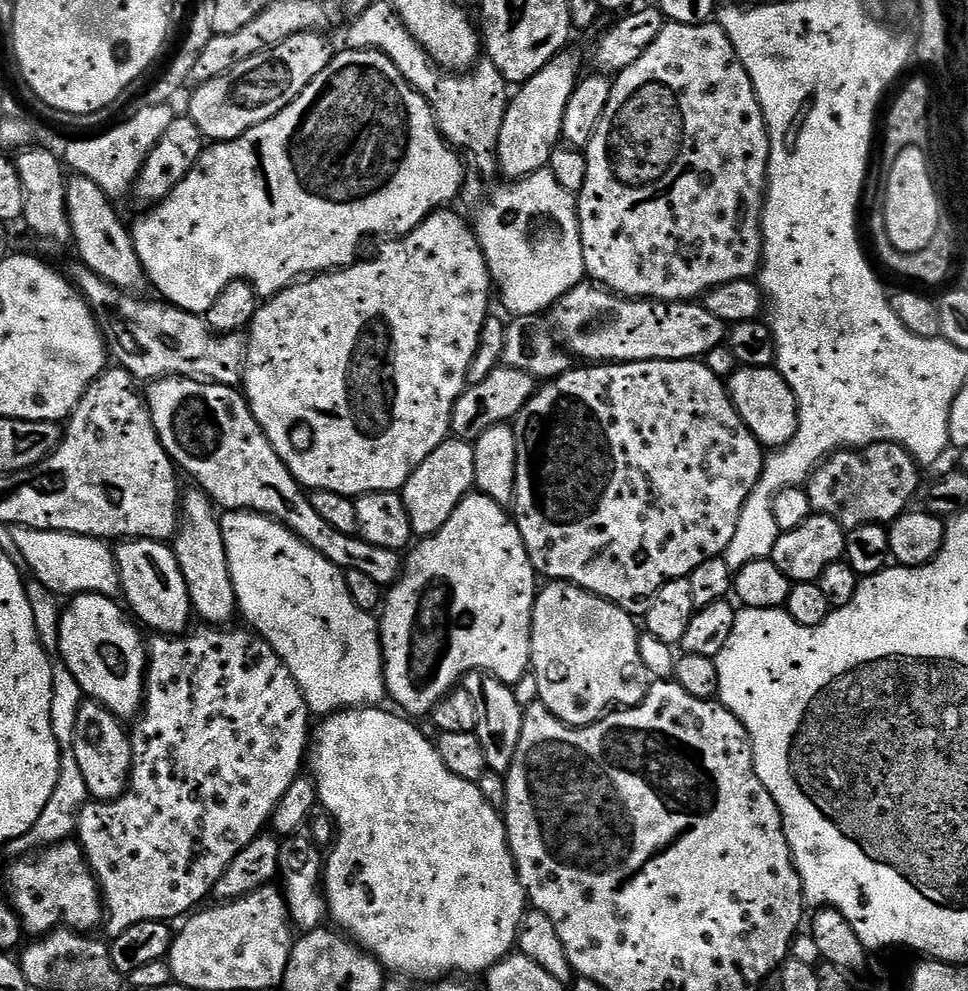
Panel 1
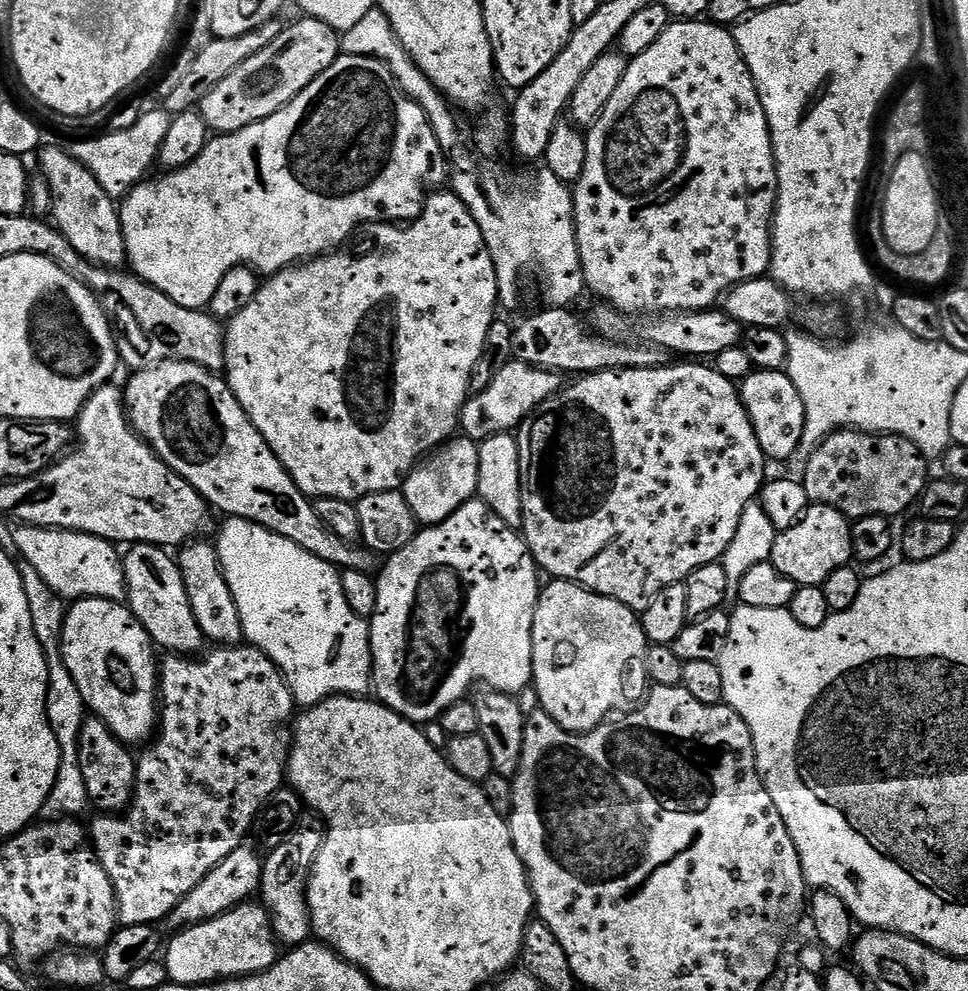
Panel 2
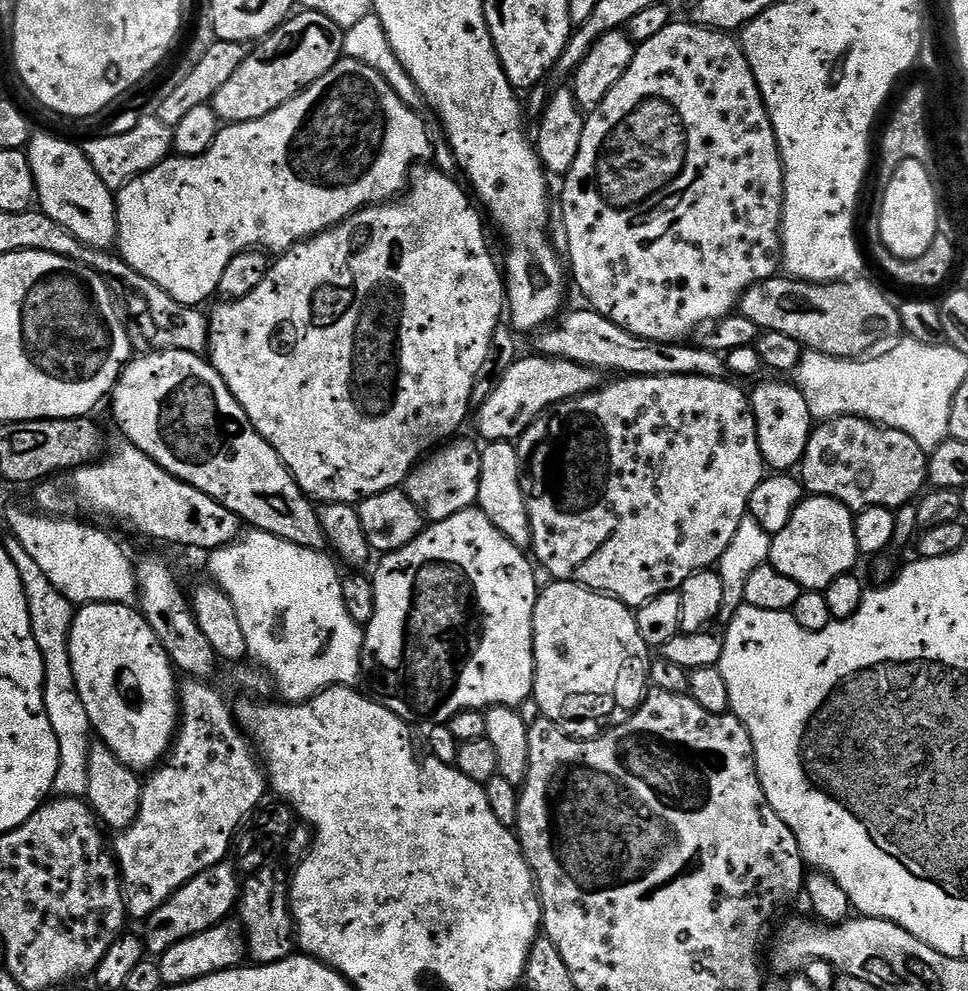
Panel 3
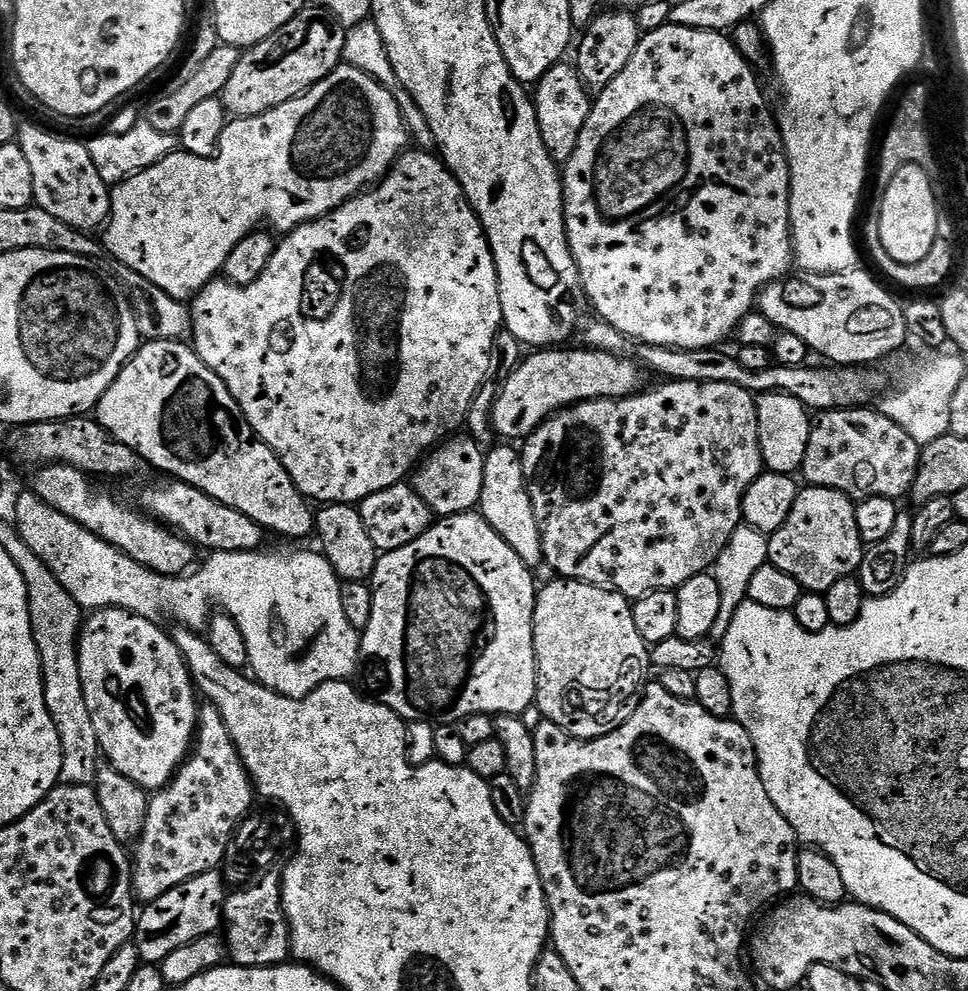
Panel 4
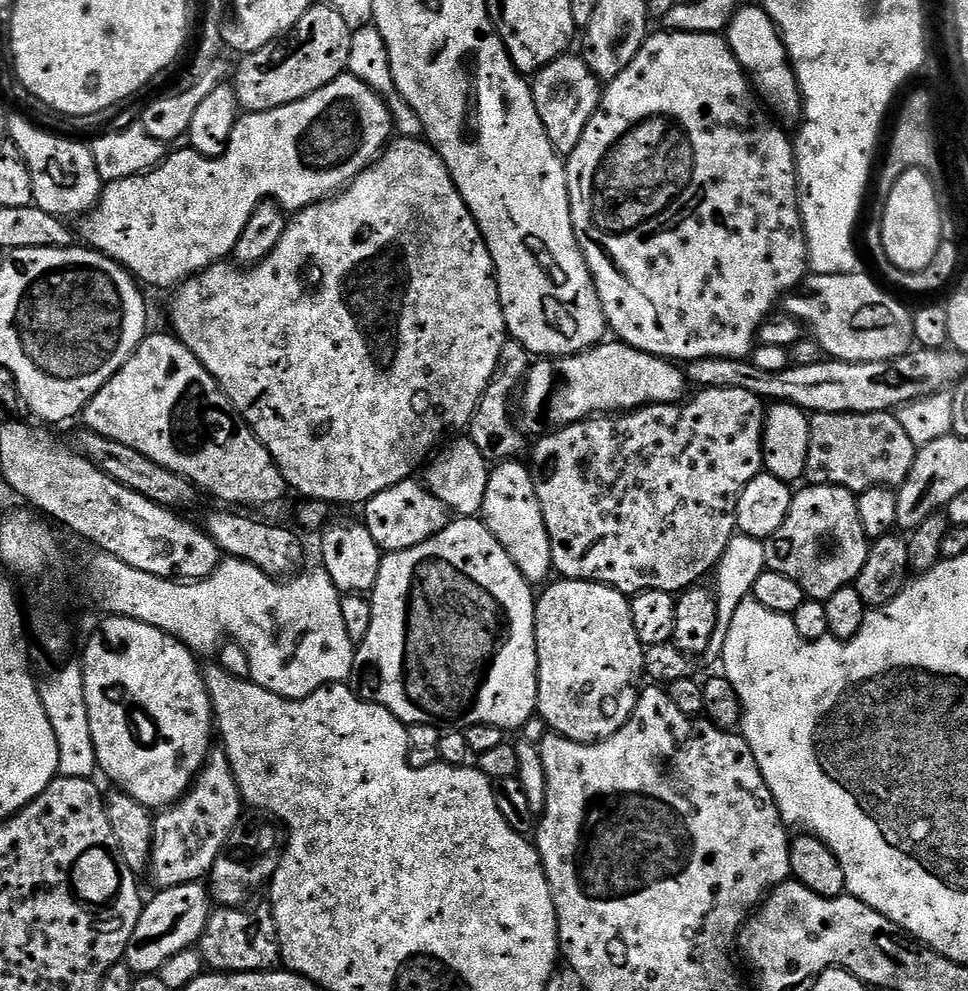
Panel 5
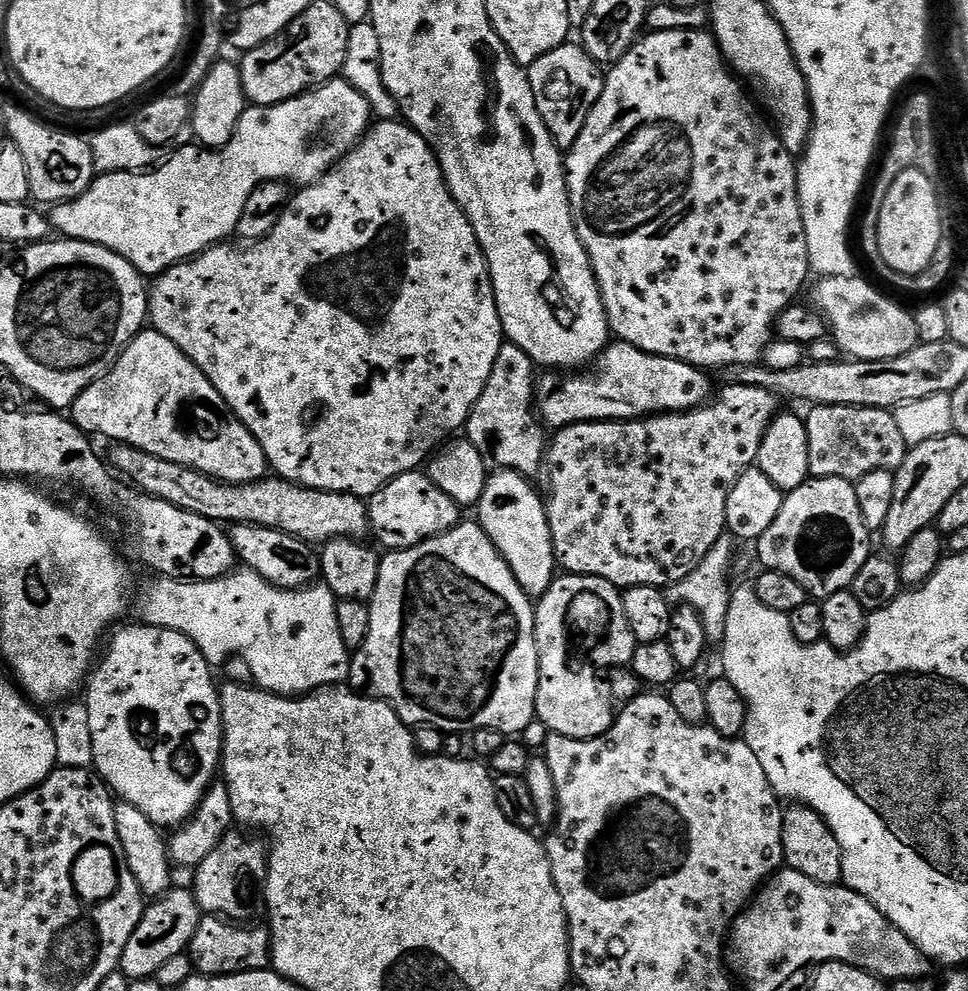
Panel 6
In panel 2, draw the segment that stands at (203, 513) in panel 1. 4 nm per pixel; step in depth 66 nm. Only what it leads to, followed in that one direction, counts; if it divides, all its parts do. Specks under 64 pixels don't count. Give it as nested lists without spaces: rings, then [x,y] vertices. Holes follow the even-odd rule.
[[[189,542],[183,545],[178,552],[178,563],[182,582],[186,582],[190,610],[194,610],[194,618],[202,630],[205,641],[216,646],[235,646],[241,643],[244,640],[244,631],[242,618],[238,614],[238,602],[234,602],[234,594],[230,594],[230,586],[220,568],[215,543]]]

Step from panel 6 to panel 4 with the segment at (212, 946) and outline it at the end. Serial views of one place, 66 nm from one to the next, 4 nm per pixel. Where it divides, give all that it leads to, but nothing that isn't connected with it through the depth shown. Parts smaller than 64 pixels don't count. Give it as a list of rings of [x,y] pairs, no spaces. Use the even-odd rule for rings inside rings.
[[[269,870],[259,877],[255,882],[237,887],[227,893],[224,901],[224,915],[222,917],[222,939],[226,945],[226,956],[229,961],[237,968],[273,968],[275,964],[285,963],[289,959],[292,950],[292,935],[288,929],[288,919],[284,913],[284,907],[280,901],[280,878],[281,873],[276,870]]]

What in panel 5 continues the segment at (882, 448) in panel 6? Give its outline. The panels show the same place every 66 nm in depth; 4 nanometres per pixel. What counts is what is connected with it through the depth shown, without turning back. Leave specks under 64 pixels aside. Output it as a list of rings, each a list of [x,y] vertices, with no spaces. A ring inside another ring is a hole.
[[[829,412],[809,417],[811,442],[803,477],[808,484],[832,484],[859,494],[871,488],[899,489],[910,474],[918,446],[892,412]]]

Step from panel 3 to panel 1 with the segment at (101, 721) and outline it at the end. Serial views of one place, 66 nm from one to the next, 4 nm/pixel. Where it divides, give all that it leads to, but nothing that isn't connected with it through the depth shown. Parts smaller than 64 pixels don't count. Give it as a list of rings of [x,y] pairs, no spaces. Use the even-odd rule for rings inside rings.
[[[111,596],[71,597],[72,605],[63,609],[60,618],[58,653],[85,697],[98,701],[118,717],[132,718],[144,702],[146,640],[140,637],[141,629],[129,619],[125,609],[116,603]]]

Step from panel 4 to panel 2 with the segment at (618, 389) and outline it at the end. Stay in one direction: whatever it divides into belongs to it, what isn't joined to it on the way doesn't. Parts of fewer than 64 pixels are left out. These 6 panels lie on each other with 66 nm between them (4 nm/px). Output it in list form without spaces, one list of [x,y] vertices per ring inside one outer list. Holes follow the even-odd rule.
[[[515,358],[509,359],[496,370],[486,390],[469,395],[460,412],[459,431],[465,437],[483,442],[503,432],[512,434],[527,420],[529,414],[546,402],[562,387],[562,376],[545,368],[535,368]]]

